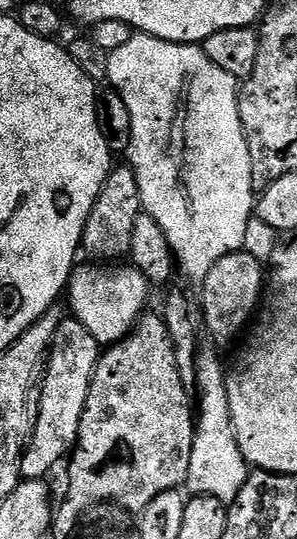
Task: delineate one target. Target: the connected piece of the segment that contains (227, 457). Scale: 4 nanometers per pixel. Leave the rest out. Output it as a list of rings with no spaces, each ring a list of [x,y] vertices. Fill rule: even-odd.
[[[202,349],[198,353],[195,390],[196,393],[201,393],[201,406],[199,402],[195,410],[195,433],[187,490],[190,495],[206,494],[215,496],[226,504],[232,504],[248,480],[251,467],[246,462],[235,436],[231,404],[225,387],[226,373],[226,367],[224,365],[221,367],[215,351]]]

